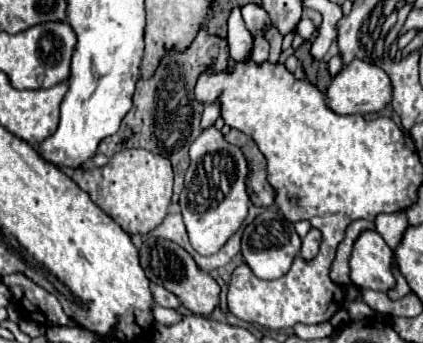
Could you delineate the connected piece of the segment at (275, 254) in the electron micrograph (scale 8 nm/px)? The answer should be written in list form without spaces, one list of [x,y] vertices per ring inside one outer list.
[[[265,209],[261,215],[257,215],[255,221],[245,227],[241,239],[243,259],[259,279],[279,279],[281,275],[285,275],[299,249],[301,237],[297,235],[293,223],[275,209]]]

